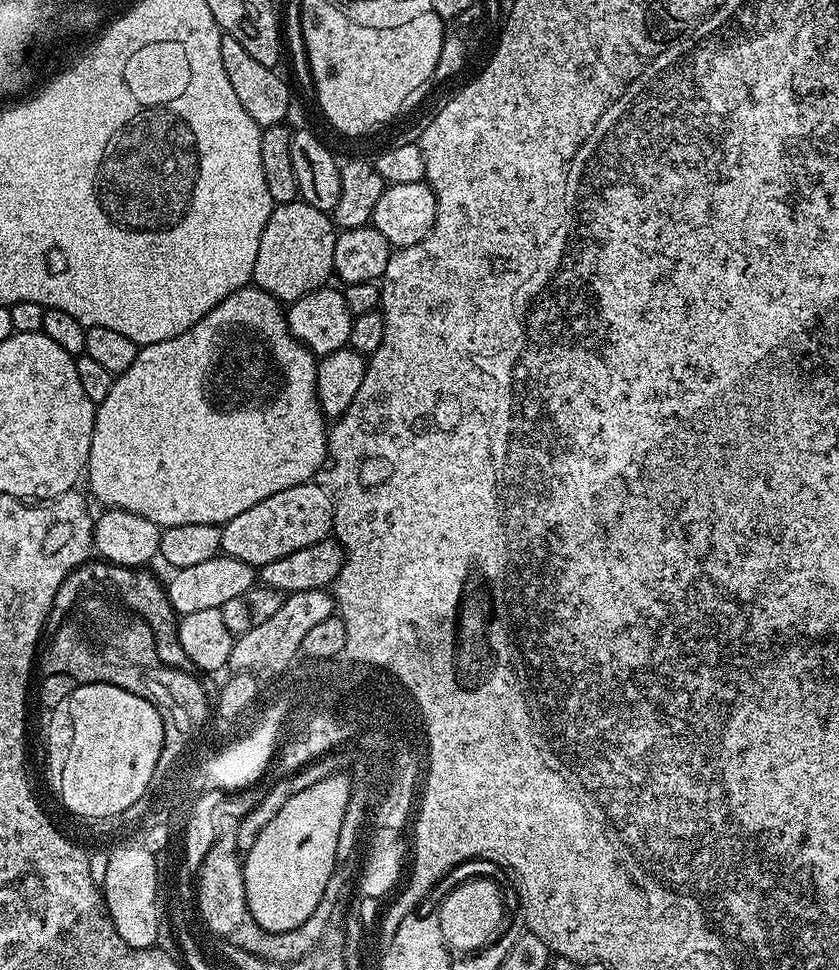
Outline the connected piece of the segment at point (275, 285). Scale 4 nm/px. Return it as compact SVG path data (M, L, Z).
M299 198L289 204L275 205L262 230L262 242L258 242L252 284L281 302L297 300L325 287L333 275L337 235L338 229L329 213L305 204Z

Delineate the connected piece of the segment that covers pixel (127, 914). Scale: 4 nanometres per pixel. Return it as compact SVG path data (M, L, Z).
M124 842L121 848L111 849L108 852L109 861L102 891L104 905L108 908L110 918L114 922L114 930L132 948L150 948L157 943L162 935L162 912L156 909L156 859L157 857L149 848L134 846Z

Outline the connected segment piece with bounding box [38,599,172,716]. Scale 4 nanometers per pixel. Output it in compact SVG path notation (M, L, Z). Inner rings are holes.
M86 600L82 604L84 613L81 616L73 615L65 619L60 627L51 633L52 641L45 652L43 649L38 660L39 671L41 668L44 676L66 674L74 678L77 684L118 686L122 690L130 690L130 694L138 694L138 698L146 698L146 702L160 700L160 708L164 708L162 716L172 716L172 672L168 672L170 665L164 664L159 657L153 625L128 608L115 608L114 605L103 604L100 600Z

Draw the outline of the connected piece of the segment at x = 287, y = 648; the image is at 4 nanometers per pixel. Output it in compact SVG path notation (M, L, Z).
M319 588L287 593L282 606L278 606L276 613L267 622L262 622L262 626L254 626L254 630L246 630L246 634L235 637L231 667L251 673L257 678L276 676L279 672L286 671L291 666L292 659L301 655L302 638L306 638L307 632L318 622L330 618L335 612L336 601L331 591Z

